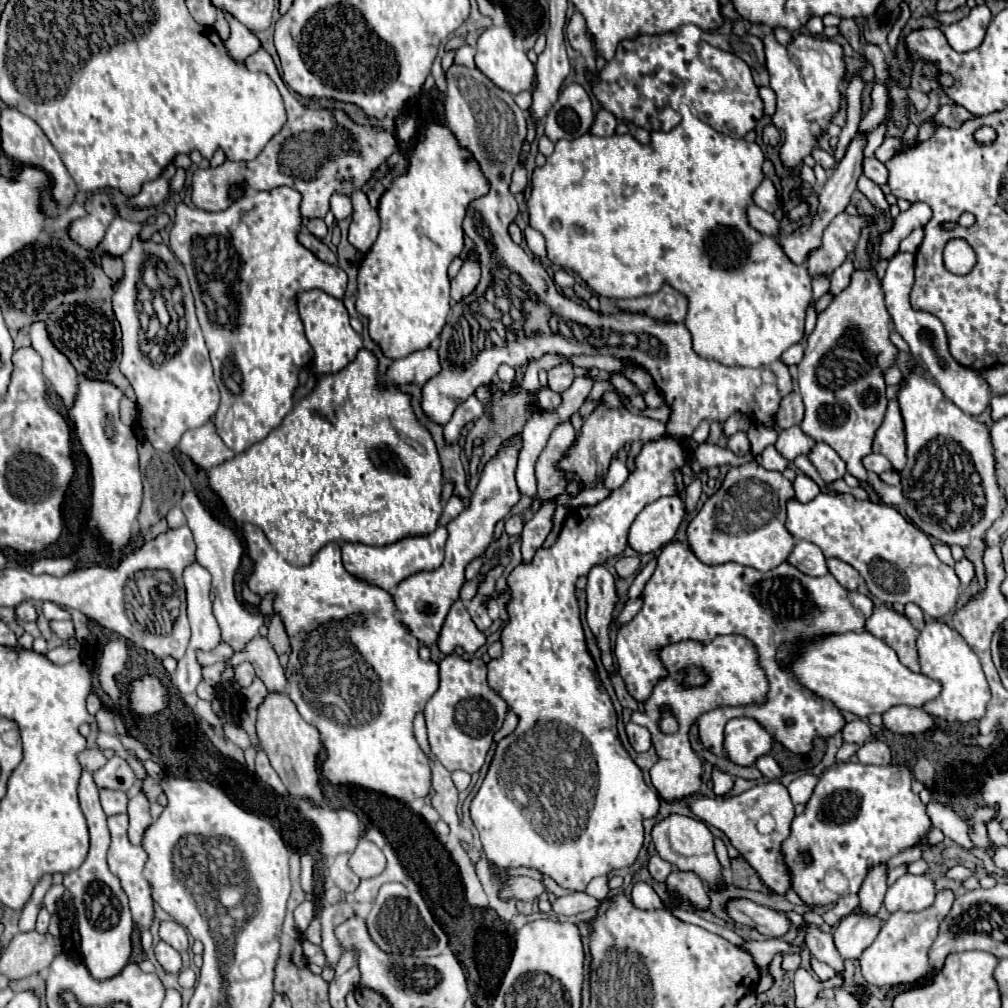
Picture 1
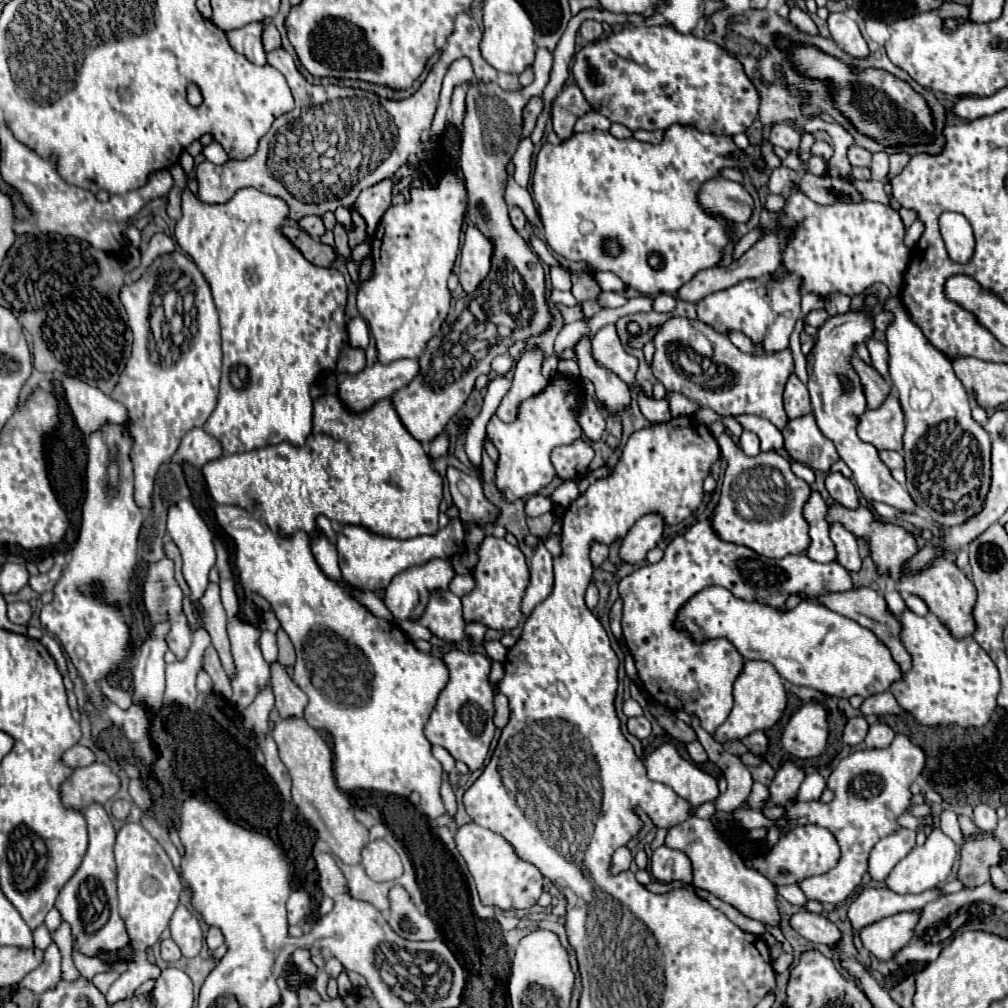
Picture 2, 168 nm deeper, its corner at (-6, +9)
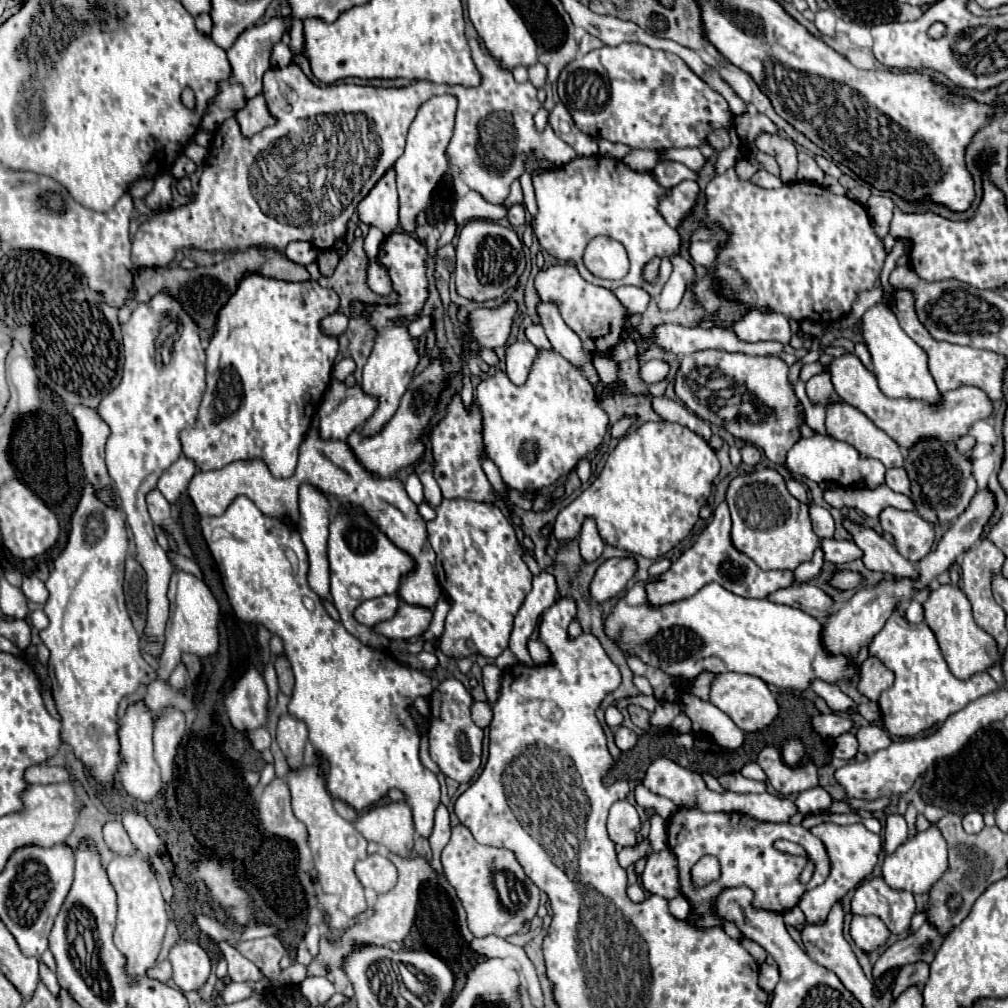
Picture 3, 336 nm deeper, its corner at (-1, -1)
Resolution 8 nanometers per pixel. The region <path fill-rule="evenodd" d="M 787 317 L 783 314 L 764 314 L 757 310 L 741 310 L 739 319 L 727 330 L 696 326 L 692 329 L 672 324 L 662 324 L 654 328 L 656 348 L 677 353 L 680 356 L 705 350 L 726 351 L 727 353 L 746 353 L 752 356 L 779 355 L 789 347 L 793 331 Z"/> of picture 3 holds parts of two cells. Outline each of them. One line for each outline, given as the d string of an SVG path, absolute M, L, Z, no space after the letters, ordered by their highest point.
M741 310L739 319L730 328L739 341L744 343L778 342L789 347L793 331L787 317L783 314L764 314L757 310Z
M662 324L654 328L656 336L654 342L656 342L656 348L659 350L665 350L668 352L677 353L680 356L692 355L692 353L705 350L718 350L726 351L727 353L746 353L746 355L752 356L767 356L767 355L779 355L785 351L786 347L778 342L760 342L760 343L744 343L739 341L739 338L734 335L731 328L724 330L717 328L704 329L701 326L696 326L692 329L685 328L684 326L677 326L672 324Z

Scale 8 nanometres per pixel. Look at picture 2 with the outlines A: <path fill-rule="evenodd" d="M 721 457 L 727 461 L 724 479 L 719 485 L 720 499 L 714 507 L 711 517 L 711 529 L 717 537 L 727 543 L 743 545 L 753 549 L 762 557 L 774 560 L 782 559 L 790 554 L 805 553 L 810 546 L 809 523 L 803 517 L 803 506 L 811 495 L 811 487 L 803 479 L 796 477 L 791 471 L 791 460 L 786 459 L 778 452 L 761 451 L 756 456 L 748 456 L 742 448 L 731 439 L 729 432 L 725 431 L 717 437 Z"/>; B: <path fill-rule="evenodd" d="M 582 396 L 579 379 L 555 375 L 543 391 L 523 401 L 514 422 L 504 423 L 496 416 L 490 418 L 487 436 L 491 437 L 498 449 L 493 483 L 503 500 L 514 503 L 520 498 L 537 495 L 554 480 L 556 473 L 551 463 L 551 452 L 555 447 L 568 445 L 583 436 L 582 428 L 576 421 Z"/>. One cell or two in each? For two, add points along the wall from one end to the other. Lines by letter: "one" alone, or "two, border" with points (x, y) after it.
A: one
B: one

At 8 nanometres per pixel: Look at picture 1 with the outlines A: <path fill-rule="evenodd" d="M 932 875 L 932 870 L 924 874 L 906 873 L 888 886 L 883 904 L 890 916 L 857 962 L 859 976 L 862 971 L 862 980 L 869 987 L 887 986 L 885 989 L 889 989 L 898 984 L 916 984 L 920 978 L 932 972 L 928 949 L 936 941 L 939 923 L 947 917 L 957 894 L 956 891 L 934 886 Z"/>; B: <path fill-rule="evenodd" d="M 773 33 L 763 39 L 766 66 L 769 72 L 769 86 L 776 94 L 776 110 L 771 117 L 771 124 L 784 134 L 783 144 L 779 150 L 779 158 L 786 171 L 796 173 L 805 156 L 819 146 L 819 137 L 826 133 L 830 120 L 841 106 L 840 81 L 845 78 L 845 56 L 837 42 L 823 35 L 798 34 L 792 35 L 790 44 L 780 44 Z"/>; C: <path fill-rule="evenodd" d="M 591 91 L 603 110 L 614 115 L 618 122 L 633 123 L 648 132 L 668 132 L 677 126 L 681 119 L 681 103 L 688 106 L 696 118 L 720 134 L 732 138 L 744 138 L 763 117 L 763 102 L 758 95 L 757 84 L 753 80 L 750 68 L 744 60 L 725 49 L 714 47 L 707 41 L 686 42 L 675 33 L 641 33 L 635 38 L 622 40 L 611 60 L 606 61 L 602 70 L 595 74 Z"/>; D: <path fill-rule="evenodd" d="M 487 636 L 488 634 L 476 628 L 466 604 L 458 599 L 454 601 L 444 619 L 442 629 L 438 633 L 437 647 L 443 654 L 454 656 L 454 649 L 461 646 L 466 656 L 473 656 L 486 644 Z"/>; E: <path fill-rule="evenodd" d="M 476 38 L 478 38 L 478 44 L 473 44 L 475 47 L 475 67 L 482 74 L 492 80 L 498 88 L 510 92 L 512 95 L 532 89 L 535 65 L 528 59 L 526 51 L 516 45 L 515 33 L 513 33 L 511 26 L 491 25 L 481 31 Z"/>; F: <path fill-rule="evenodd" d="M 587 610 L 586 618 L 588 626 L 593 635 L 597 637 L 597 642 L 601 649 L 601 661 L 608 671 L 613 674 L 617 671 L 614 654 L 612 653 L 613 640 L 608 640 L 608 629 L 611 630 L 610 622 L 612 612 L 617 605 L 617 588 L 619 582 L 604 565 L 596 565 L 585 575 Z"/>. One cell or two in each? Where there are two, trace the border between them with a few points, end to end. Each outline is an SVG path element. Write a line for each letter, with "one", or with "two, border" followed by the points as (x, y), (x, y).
A: two, border (938, 887), (933, 901), (926, 907), (917, 911), (896, 910), (890, 913)
B: one
C: one
D: one
E: one
F: one

